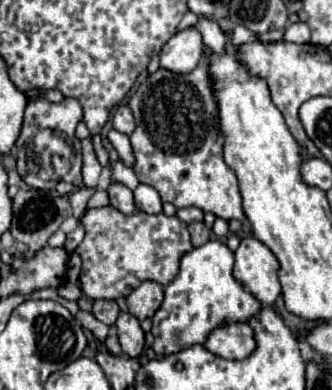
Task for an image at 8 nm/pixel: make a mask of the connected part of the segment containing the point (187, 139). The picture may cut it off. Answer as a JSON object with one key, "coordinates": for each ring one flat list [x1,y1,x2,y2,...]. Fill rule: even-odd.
{"coordinates":[[206,58,186,76,160,68,158,72,142,78,140,86,132,94,128,106,136,118,136,130,130,136,136,166,134,172,140,182,158,190,162,202,172,202,176,208,196,206,202,212,212,212,222,220,240,220,246,234,252,232,248,218,242,212,242,198,238,190,236,174,226,166,222,158,222,134,218,130,218,106,210,94,210,74,206,74]]}

